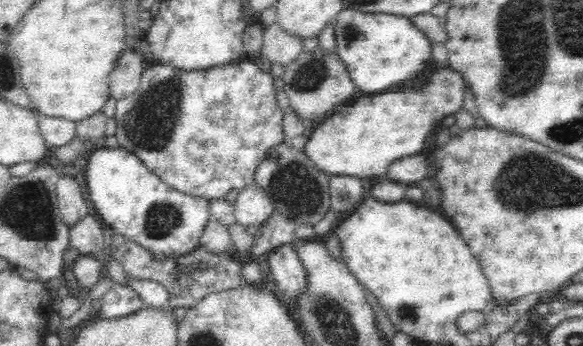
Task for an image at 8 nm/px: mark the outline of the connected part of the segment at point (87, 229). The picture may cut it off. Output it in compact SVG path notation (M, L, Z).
M92 215L82 217L74 225L69 227L70 246L75 247L78 253L94 252L96 258L106 263L106 247L104 246L103 226Z

